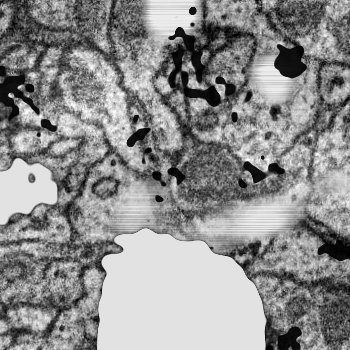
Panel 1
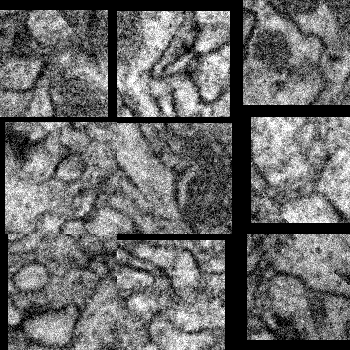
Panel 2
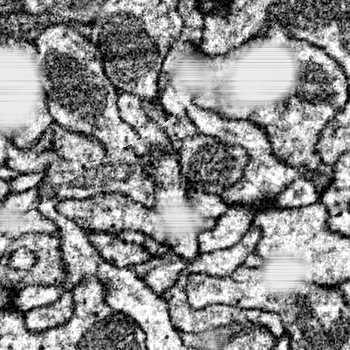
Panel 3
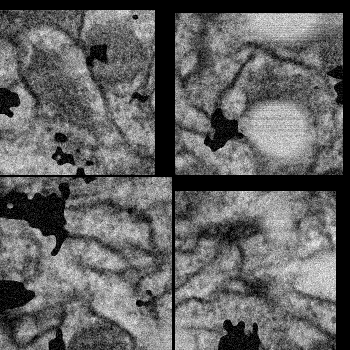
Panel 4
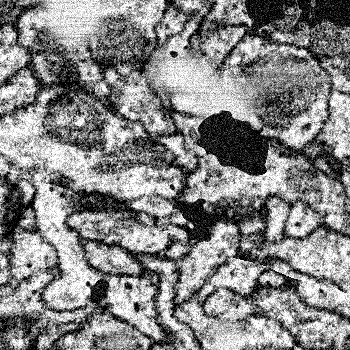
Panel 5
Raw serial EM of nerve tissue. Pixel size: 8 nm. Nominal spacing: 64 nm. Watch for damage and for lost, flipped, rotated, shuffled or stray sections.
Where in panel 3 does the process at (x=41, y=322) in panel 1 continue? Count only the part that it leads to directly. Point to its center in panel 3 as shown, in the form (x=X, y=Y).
(x=37, y=320)

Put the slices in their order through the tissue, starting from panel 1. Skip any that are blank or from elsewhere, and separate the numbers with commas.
1, 2, 3, 4, 5

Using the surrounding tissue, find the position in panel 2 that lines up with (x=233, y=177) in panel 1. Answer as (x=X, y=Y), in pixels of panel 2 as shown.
(x=222, y=173)

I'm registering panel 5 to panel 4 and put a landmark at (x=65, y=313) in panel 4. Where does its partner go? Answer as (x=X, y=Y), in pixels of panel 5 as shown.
(x=85, y=318)

